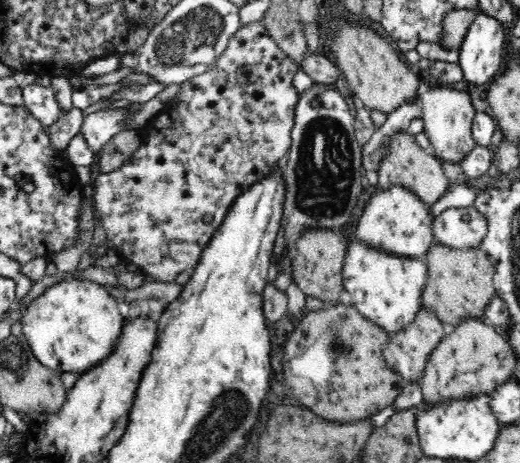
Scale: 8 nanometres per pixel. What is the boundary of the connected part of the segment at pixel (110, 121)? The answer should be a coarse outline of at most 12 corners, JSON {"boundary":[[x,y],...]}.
{"boundary":[[128,108],[85,118],[81,133],[93,154],[129,129]]}

